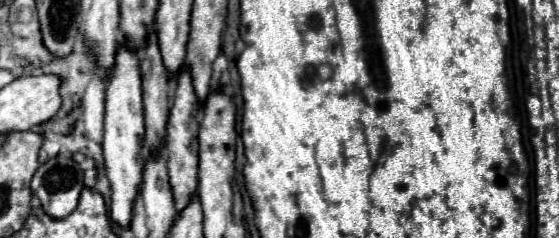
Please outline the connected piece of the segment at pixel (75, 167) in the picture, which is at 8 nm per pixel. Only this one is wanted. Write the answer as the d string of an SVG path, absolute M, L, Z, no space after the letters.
M55 156L39 166L31 190L49 216L65 218L79 204L83 170L71 156Z

